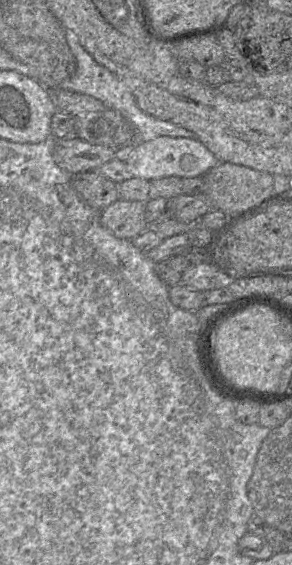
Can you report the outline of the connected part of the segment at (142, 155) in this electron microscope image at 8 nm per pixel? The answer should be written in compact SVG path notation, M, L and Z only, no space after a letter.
M169 136L140 143L125 162L134 177L147 181L169 176L199 177L220 163L198 139Z

